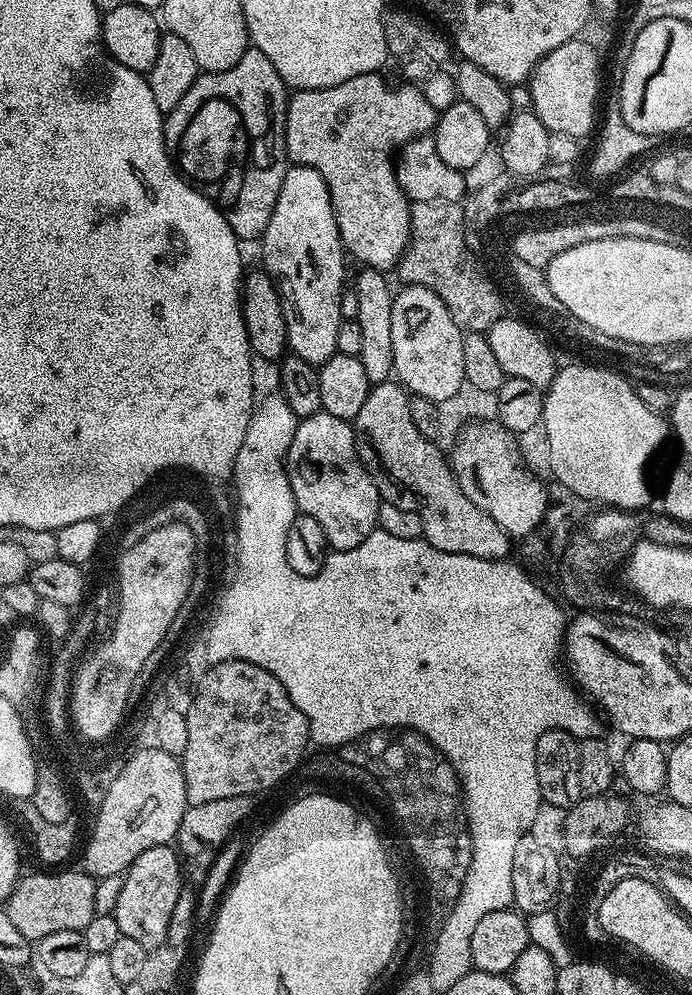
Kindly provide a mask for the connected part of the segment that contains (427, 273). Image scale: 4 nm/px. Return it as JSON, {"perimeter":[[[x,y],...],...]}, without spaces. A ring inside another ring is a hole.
{"perimeter":[[[450,203],[450,216],[444,216],[444,218],[450,218],[448,222],[446,220],[440,220],[436,224],[440,224],[436,228],[436,236],[428,238],[424,236],[416,222],[411,222],[411,238],[408,240],[407,248],[404,251],[402,259],[396,267],[396,274],[399,274],[405,285],[421,285],[423,288],[434,290],[440,298],[442,298],[443,304],[446,306],[451,314],[451,318],[454,320],[454,324],[465,332],[483,332],[487,333],[492,328],[494,322],[498,320],[500,304],[497,288],[494,282],[486,283],[478,274],[476,270],[470,266],[469,262],[464,260],[464,250],[462,250],[462,234],[460,234],[460,212],[457,210],[457,204]]]}

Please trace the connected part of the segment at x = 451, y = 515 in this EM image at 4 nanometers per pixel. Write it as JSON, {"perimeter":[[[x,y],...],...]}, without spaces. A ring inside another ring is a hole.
{"perimeter":[[[395,379],[384,380],[380,384],[369,387],[366,402],[362,402],[362,410],[358,410],[354,421],[355,427],[366,439],[372,443],[378,459],[384,463],[384,468],[404,488],[409,488],[420,499],[418,511],[422,518],[424,535],[422,539],[430,546],[438,550],[446,550],[450,554],[470,554],[474,558],[486,558],[487,560],[504,560],[507,557],[510,537],[504,533],[481,508],[474,506],[466,494],[456,484],[456,476],[452,473],[452,465],[449,457],[432,441],[422,434],[418,434],[418,426],[414,426],[414,418],[410,418],[410,396],[403,384]]]}

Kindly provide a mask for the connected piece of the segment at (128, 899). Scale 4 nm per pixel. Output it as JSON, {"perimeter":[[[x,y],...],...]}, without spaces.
{"perimeter":[[[172,844],[150,846],[150,850],[142,850],[142,854],[134,858],[128,871],[123,873],[122,890],[114,913],[121,936],[134,938],[134,942],[149,950],[159,949],[165,943],[170,914],[174,914],[174,902],[178,902],[182,891],[179,859]]]}

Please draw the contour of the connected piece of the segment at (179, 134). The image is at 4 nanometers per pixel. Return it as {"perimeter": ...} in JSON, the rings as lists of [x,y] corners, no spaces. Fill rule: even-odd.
{"perimeter":[[[254,46],[230,70],[197,76],[182,102],[167,113],[164,145],[185,180],[215,204],[236,239],[259,241],[290,167],[284,137],[290,89],[274,70],[274,62]]]}

